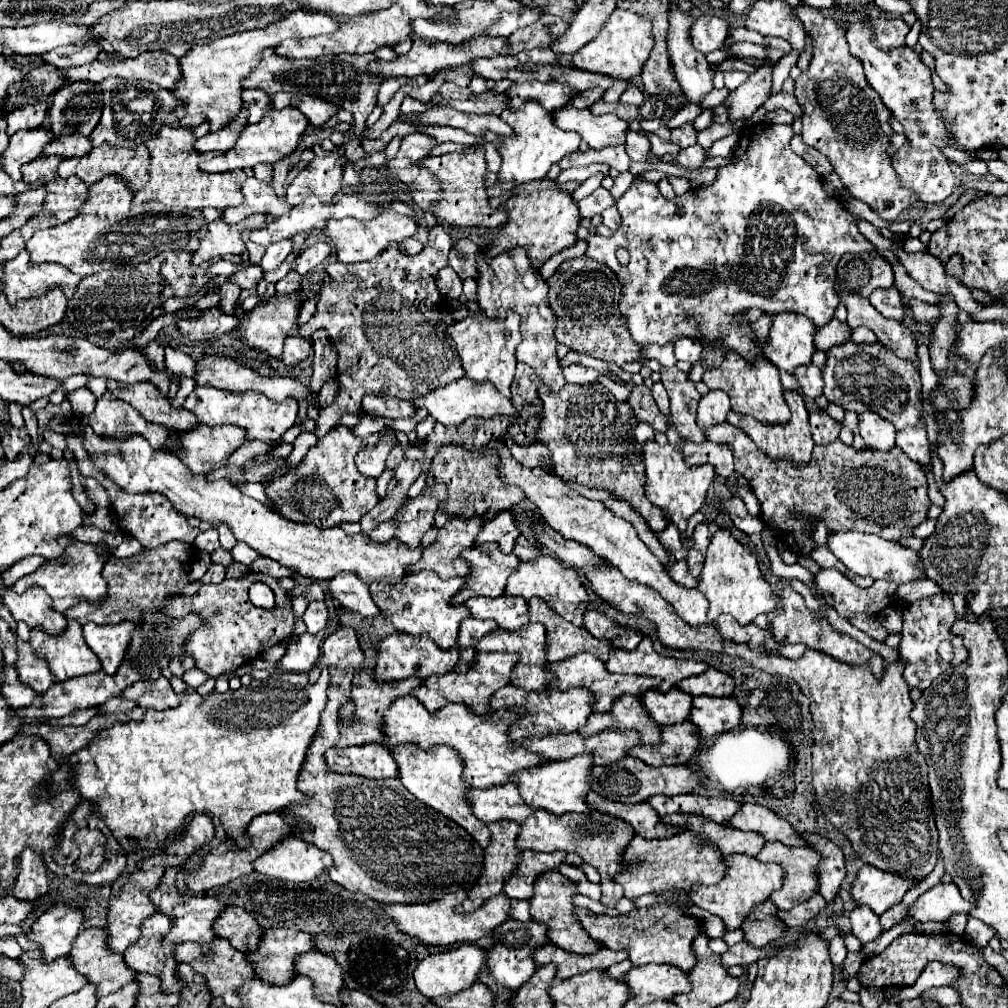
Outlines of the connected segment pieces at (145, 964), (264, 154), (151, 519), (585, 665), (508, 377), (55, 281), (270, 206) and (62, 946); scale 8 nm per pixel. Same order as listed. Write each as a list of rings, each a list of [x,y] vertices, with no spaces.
[[[154,914],[140,926],[140,938],[136,944],[124,950],[124,962],[134,972],[148,972],[162,980],[160,990],[166,994],[180,992],[180,982],[176,980],[176,960],[172,956],[174,946],[160,944],[160,936],[168,932],[168,916]]]
[[[290,106],[290,108],[284,108],[284,110],[270,110],[270,112],[266,112],[266,116],[258,124],[246,126],[240,132],[238,142],[234,144],[234,148],[230,148],[226,154],[216,156],[208,162],[200,162],[200,170],[214,174],[214,172],[226,172],[226,170],[254,168],[258,162],[274,164],[280,158],[294,152],[294,148],[298,146],[298,138],[306,130],[306,126],[308,126],[308,118],[298,108]]]
[[[68,436],[66,442],[68,442],[68,450],[74,454],[74,458],[76,458],[78,466],[80,466],[80,474],[96,478],[104,486],[104,490],[108,492],[110,508],[118,516],[118,526],[120,526],[120,530],[124,534],[136,538],[144,548],[158,548],[158,546],[168,544],[172,540],[180,540],[180,542],[186,542],[190,546],[194,544],[194,538],[198,536],[200,530],[190,528],[186,516],[180,516],[172,508],[172,504],[168,504],[168,500],[164,496],[160,496],[160,494],[140,494],[140,496],[126,494],[122,488],[116,488],[114,484],[110,484],[110,479],[106,478],[102,472],[96,472],[96,468],[92,468],[92,460],[88,460],[88,454],[84,452],[84,446],[80,444],[80,440],[76,440],[76,436]]]
[[[588,654],[572,656],[572,660],[550,662],[546,668],[554,672],[554,678],[552,678],[550,684],[546,686],[546,690],[588,688],[588,690],[594,694],[592,712],[606,712],[608,708],[612,708],[612,700],[616,700],[616,696],[622,696],[622,694],[640,696],[640,692],[654,690],[656,684],[660,684],[660,680],[650,678],[650,676],[636,676],[636,674],[610,674],[610,672],[606,670],[606,666],[604,666],[604,662],[600,662],[600,660],[596,660],[594,656],[588,656]]]
[[[470,314],[462,322],[456,322],[448,328],[456,352],[462,360],[462,368],[466,372],[466,378],[476,380],[476,382],[494,382],[494,386],[510,398],[510,384],[514,380],[514,370],[516,370],[516,356],[514,350],[520,344],[520,318],[508,316],[504,320],[490,320],[482,314]]]
[[[26,250],[4,262],[2,272],[2,292],[12,306],[24,298],[44,296],[52,286],[58,286],[66,298],[72,298],[80,280],[80,276],[68,272],[68,268],[60,264],[28,264]]]
[[[246,178],[242,184],[244,202],[238,206],[226,206],[222,210],[222,220],[228,224],[236,224],[252,214],[272,214],[272,216],[284,216],[284,212],[290,212],[286,198],[278,198],[274,188],[266,182],[260,182],[256,178]]]
[[[56,904],[32,924],[26,938],[40,946],[42,960],[54,960],[68,954],[82,922],[84,916],[80,910],[72,910],[66,904]]]

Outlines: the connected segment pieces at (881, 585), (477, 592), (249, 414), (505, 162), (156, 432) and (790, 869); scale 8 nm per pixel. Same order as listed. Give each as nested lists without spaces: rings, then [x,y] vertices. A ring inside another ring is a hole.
[[[822,570],[816,574],[816,582],[822,590],[828,590],[834,596],[836,612],[844,618],[852,618],[854,614],[866,612],[866,614],[878,614],[886,606],[894,602],[896,596],[896,582],[878,580],[872,588],[862,590],[856,588],[846,576],[834,574],[830,570]]]
[[[482,544],[472,550],[468,548],[460,552],[460,558],[468,562],[470,574],[460,592],[452,596],[454,604],[462,604],[462,600],[468,600],[472,596],[496,598],[504,594],[504,584],[510,572],[516,570],[516,564],[520,564],[514,554],[502,554],[496,544]]]
[[[196,386],[194,392],[184,400],[182,408],[192,412],[200,424],[206,424],[210,428],[220,424],[234,424],[246,430],[246,440],[260,440],[260,442],[278,442],[282,434],[290,426],[294,426],[298,418],[298,404],[294,400],[286,400],[284,404],[272,404],[272,400],[260,396],[260,392],[230,394],[208,386]]]
[[[542,82],[530,84],[528,92],[512,98],[512,108],[500,114],[500,118],[508,126],[512,126],[514,134],[512,136],[498,134],[500,156],[502,156],[498,182],[532,182],[546,178],[552,164],[560,162],[566,154],[578,150],[580,136],[560,130],[556,128],[556,124],[552,124],[552,110],[566,106],[570,98],[572,98],[570,86],[544,86]]]
[[[106,392],[98,402],[96,410],[84,418],[96,432],[108,432],[108,436],[132,436],[140,434],[144,436],[152,448],[164,448],[164,440],[172,436],[170,430],[166,430],[160,424],[148,424],[130,404],[124,404],[122,400],[116,400],[110,392]]]
[[[766,842],[756,858],[760,862],[776,862],[784,868],[782,888],[772,892],[768,898],[778,910],[790,910],[816,894],[816,866],[820,856],[812,848],[792,848]]]

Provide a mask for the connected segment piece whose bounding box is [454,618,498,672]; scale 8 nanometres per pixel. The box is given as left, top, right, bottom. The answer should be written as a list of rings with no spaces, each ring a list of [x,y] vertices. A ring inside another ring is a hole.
[[[466,618],[460,624],[460,632],[458,632],[458,640],[456,646],[460,650],[460,660],[456,664],[454,672],[464,672],[468,670],[468,660],[472,660],[472,656],[476,656],[476,640],[480,640],[480,636],[496,630],[496,622],[492,620],[476,620],[476,618]]]

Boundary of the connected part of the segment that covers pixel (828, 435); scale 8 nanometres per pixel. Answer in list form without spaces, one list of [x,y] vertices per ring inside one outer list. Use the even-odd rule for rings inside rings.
[[[816,410],[810,414],[810,426],[812,426],[812,440],[816,444],[830,444],[838,438],[842,424],[832,420],[822,410]]]

